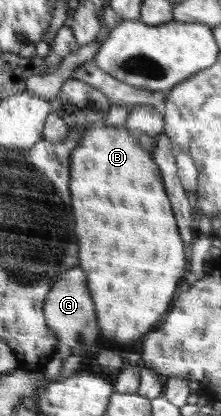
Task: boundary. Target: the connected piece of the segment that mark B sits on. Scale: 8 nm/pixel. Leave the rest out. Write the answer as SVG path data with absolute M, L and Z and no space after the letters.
M124 125L87 128L71 154L70 169L71 195L75 195L75 229L79 219L77 251L79 243L83 243L83 263L77 261L75 267L83 267L87 279L91 279L91 295L95 295L101 333L105 337L115 337L115 341L131 341L153 331L167 313L187 265L185 247L173 219L174 211L171 211L166 187L161 181L162 173L159 173L151 153L139 147L137 137L131 135Z

